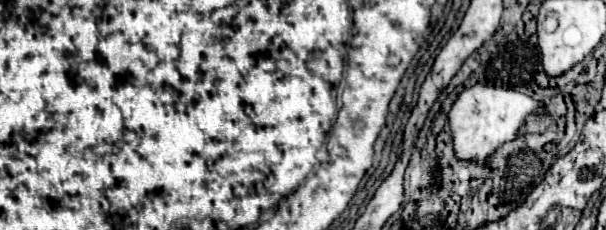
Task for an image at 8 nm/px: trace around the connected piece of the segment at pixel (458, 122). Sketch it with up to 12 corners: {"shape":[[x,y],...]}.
{"shape":[[466,87],[450,109],[456,157],[484,163],[538,101]]}

